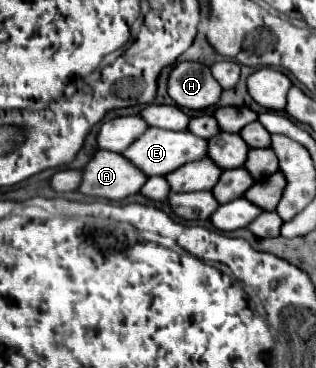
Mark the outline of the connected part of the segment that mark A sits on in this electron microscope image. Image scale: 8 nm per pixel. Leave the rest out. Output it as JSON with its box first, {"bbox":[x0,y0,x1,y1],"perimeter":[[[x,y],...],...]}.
{"bbox":[78,150,146,202],"perimeter":[[[98,150],[82,168],[78,192],[118,202],[136,194],[144,182],[146,176],[140,176],[140,172],[136,172],[136,168],[132,168],[122,154]]]}

